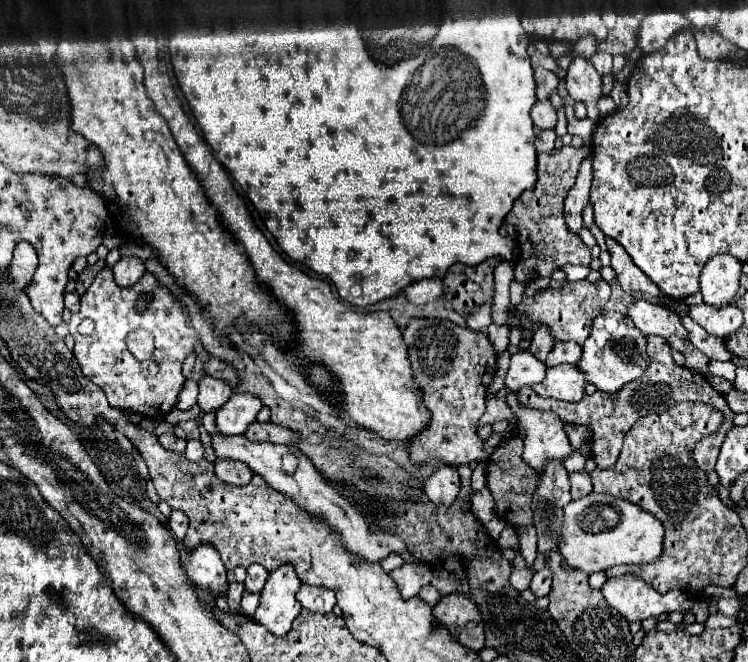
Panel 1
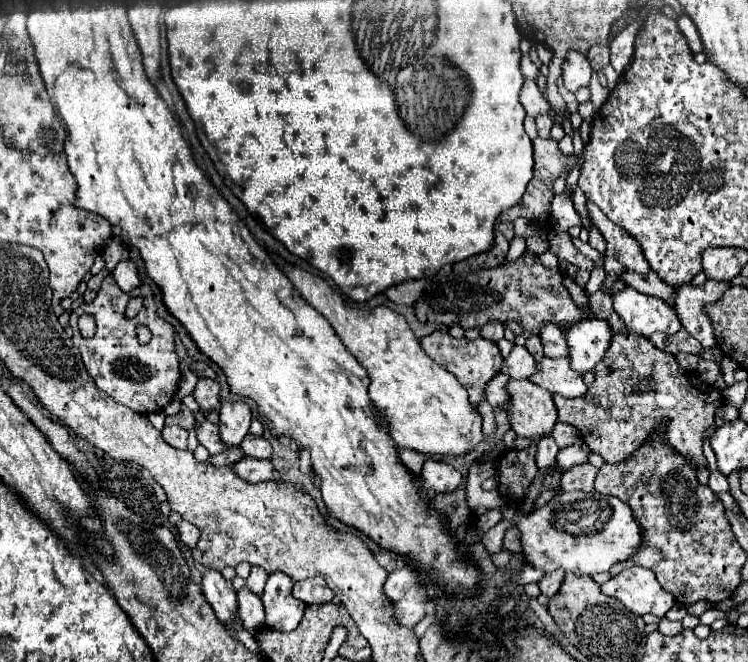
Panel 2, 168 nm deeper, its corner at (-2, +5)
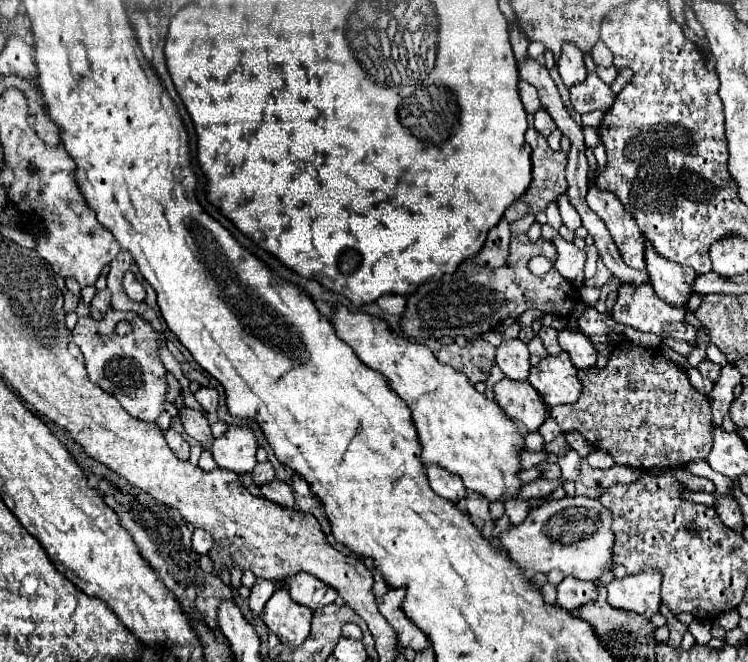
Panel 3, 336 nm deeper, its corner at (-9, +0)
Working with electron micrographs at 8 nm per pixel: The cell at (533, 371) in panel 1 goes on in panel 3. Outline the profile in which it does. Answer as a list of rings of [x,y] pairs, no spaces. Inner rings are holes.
[[[503,339],[497,347],[495,361],[509,379],[527,379],[529,375],[529,353],[521,339]]]

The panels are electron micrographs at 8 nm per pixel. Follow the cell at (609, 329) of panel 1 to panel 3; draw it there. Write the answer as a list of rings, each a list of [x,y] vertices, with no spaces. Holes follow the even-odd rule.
[[[563,329],[557,333],[557,341],[565,353],[569,353],[571,363],[577,369],[587,369],[595,365],[595,345],[581,333],[573,333],[571,329]]]

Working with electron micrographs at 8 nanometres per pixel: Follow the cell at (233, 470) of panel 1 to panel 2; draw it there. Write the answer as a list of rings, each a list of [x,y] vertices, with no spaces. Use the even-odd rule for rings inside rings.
[[[244,456],[238,462],[234,462],[232,470],[238,478],[242,478],[244,482],[250,482],[250,484],[258,484],[258,482],[276,478],[274,466],[270,460],[258,460],[258,458],[250,458],[250,456]]]

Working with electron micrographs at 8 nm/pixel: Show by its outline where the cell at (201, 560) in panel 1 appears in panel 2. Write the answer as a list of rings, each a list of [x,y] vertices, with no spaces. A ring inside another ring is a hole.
[[[206,568],[202,574],[202,590],[222,624],[228,624],[236,618],[236,590],[232,588],[232,582],[222,576],[222,572]]]

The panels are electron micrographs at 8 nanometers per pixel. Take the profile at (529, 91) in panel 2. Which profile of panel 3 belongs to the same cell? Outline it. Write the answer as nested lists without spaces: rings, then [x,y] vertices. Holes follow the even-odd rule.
[[[519,79],[519,97],[521,97],[523,107],[525,107],[525,111],[527,111],[529,115],[533,115],[533,113],[541,107],[541,101],[539,101],[537,89],[535,89],[531,83],[523,81],[523,79]]]

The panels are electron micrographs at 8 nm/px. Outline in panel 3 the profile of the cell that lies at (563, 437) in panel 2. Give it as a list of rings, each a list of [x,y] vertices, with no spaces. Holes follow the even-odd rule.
[[[561,435],[561,437],[555,437],[555,441],[547,443],[547,445],[543,447],[543,451],[545,451],[545,453],[555,453],[555,455],[563,457],[563,455],[569,451],[569,445],[565,443],[565,437]]]

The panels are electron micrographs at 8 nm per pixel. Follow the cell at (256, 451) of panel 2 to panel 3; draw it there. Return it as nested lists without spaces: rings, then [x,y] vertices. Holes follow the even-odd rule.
[[[269,461],[257,463],[251,475],[253,475],[253,483],[255,483],[257,487],[261,487],[261,485],[265,485],[265,483],[269,483],[269,481],[275,479],[275,471],[273,471],[273,467],[271,467]]]

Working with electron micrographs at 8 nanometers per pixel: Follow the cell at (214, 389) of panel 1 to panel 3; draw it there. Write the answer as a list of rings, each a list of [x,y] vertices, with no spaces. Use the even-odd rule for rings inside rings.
[[[201,387],[197,393],[195,393],[195,399],[199,401],[199,405],[205,409],[207,415],[215,415],[217,411],[217,391],[213,387]]]

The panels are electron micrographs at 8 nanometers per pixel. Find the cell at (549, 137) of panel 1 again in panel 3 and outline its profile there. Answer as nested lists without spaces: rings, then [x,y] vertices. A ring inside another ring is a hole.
[[[543,107],[535,113],[535,129],[537,129],[543,137],[549,137],[549,133],[555,131],[555,123],[553,123],[553,119],[549,117],[549,113],[547,113]]]

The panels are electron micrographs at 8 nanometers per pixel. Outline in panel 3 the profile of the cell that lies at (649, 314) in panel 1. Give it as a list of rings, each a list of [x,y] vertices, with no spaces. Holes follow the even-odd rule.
[[[621,283],[619,289],[617,289],[617,301],[613,305],[611,317],[617,323],[631,325],[639,331],[649,331],[649,333],[655,333],[662,338],[671,335],[671,337],[677,339],[677,333],[679,333],[677,329],[687,327],[687,323],[683,321],[683,313],[685,311],[681,307],[675,307],[675,305],[669,305],[667,301],[661,301],[649,283],[643,283],[643,285]]]

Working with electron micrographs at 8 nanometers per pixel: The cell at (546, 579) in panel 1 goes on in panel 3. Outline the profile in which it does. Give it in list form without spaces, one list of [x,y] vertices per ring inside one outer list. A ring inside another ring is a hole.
[[[565,577],[557,585],[557,605],[575,611],[597,599],[597,585],[593,581],[579,581],[575,577]]]

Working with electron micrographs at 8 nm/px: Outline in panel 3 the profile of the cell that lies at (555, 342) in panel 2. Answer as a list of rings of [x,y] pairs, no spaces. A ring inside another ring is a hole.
[[[543,325],[543,327],[539,329],[537,337],[543,341],[543,345],[545,345],[545,349],[547,349],[549,355],[561,353],[561,347],[557,345],[557,331],[555,331],[553,327],[545,327],[545,325]]]

